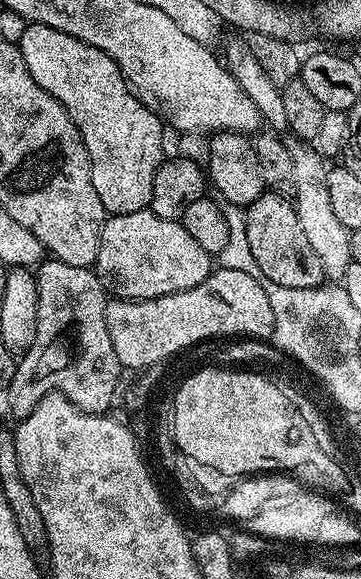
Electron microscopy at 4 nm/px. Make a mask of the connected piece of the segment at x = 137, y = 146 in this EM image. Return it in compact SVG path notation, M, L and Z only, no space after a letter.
M36 22L30 23L25 28L25 36L21 36L17 45L25 60L25 68L29 68L29 76L33 76L33 80L37 84L41 84L41 88L45 88L45 92L49 92L49 96L57 99L65 108L65 112L69 112L73 124L77 124L77 128L81 132L81 140L85 140L85 148L89 152L89 160L93 168L93 188L97 188L97 197L101 199L101 204L107 209L108 215L128 214L129 212L141 212L148 209L153 196L153 176L157 176L157 168L165 160L165 153L163 154L163 130L165 131L165 126L154 112L145 108L145 104L141 104L141 100L134 90L123 79L119 65L101 48L93 48L93 44L85 44L65 32L57 32L57 28L49 28L45 24L37 24Z

